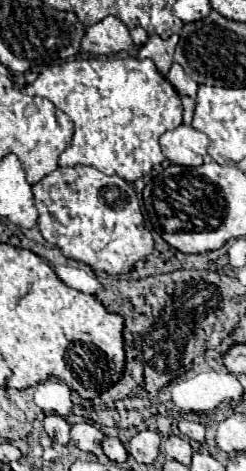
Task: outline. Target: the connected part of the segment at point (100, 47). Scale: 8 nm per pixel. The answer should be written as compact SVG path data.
M105 17L103 21L85 27L85 35L81 39L81 49L93 55L111 55L119 51L127 51L133 47L129 29L117 17Z

